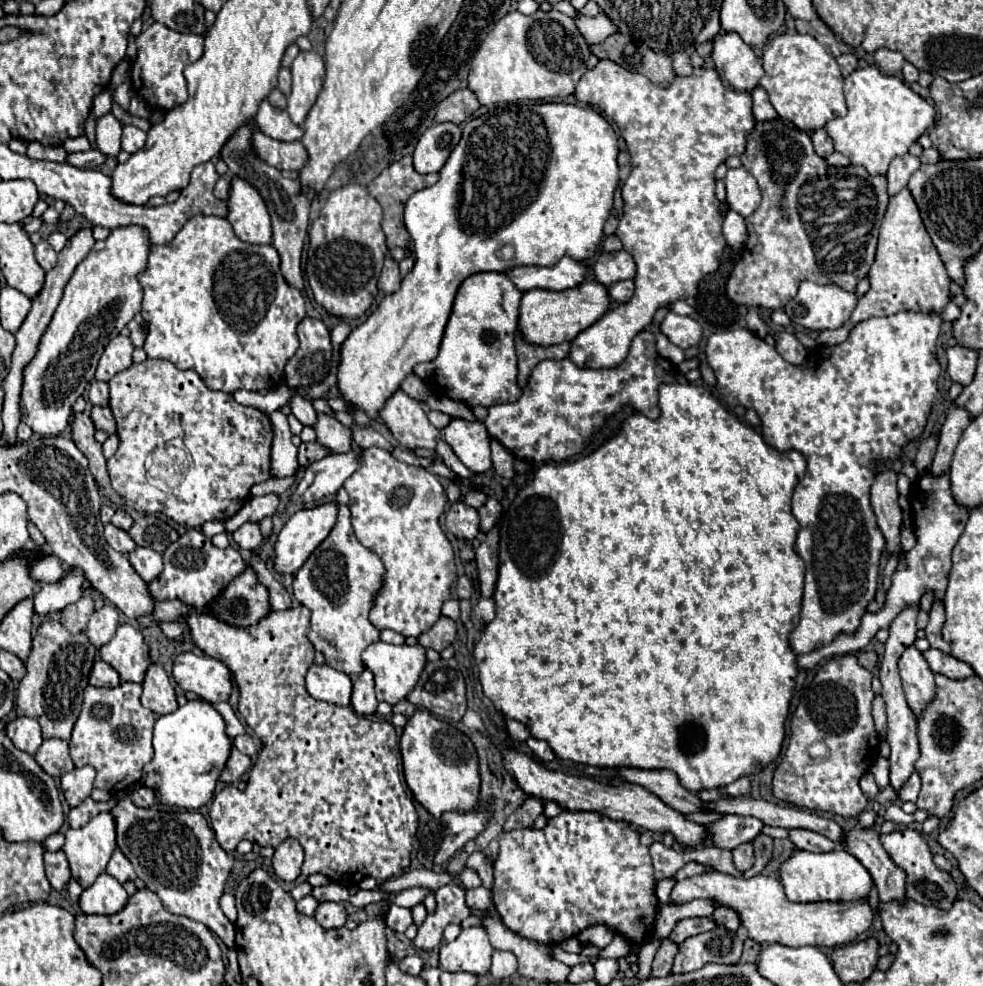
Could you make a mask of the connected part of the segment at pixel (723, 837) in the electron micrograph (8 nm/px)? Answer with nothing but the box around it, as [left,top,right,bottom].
[708,815,764,849]

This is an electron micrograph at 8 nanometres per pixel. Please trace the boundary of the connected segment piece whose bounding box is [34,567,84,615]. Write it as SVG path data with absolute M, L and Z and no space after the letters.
M72 567L72 575L68 575L68 579L62 579L60 583L40 585L34 595L34 611L38 615L52 615L76 603L82 597L80 579L84 579L82 571Z

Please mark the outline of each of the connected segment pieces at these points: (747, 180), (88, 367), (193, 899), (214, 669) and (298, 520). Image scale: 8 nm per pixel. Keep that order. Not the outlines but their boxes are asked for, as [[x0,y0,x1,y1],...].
[[724,167,762,217],[22,227,150,437],[110,799,236,947],[172,651,232,703],[274,501,338,573]]

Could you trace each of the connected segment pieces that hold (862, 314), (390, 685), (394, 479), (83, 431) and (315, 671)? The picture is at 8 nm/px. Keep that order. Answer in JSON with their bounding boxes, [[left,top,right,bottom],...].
[[818,189,950,345],[362,643,426,705],[344,447,456,637],[72,411,125,507],[306,665,352,707]]

